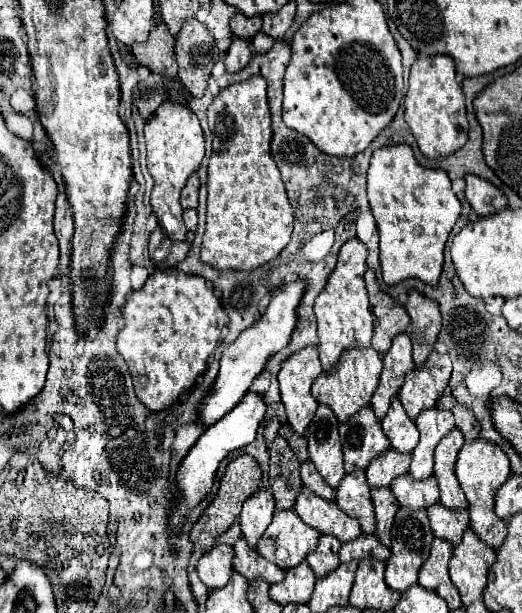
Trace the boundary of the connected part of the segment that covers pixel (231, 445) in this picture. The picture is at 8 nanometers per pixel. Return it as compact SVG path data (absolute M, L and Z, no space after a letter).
M248 392L244 396L244 400L232 408L222 420L218 420L216 424L208 426L202 436L198 438L198 442L190 448L190 452L186 454L180 470L178 470L178 476L176 476L176 486L178 486L178 494L180 494L180 504L174 506L174 510L170 512L170 518L172 518L172 526L178 526L184 522L184 516L188 514L190 508L194 508L206 494L208 490L212 488L212 482L214 482L214 474L220 466L220 462L236 448L242 448L246 444L250 444L256 436L256 430L258 430L258 424L262 422L266 414L266 404L262 402L260 394L254 394L254 392Z

